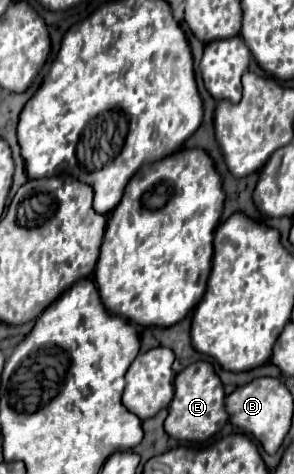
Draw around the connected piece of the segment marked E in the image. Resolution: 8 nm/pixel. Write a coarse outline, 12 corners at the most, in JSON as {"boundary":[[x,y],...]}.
{"boundary":[[206,361],[174,379],[164,429],[206,441],[228,413],[224,385]]}

